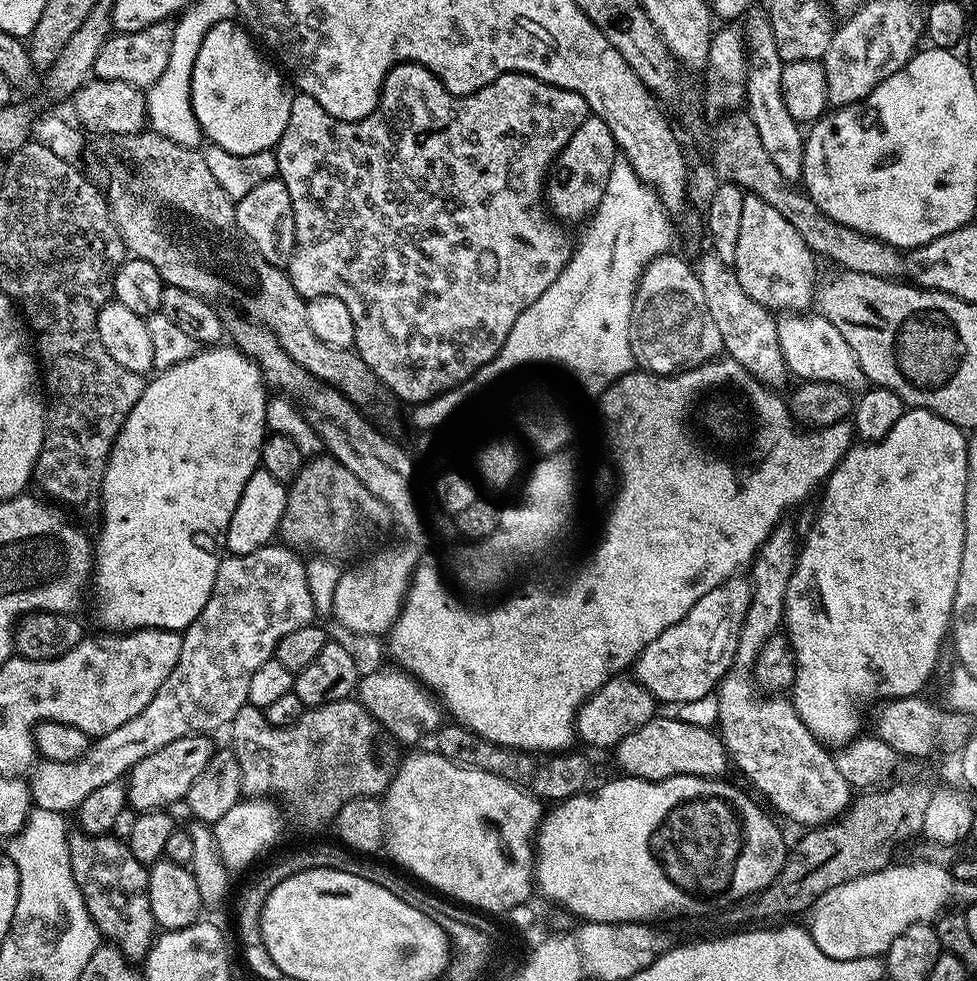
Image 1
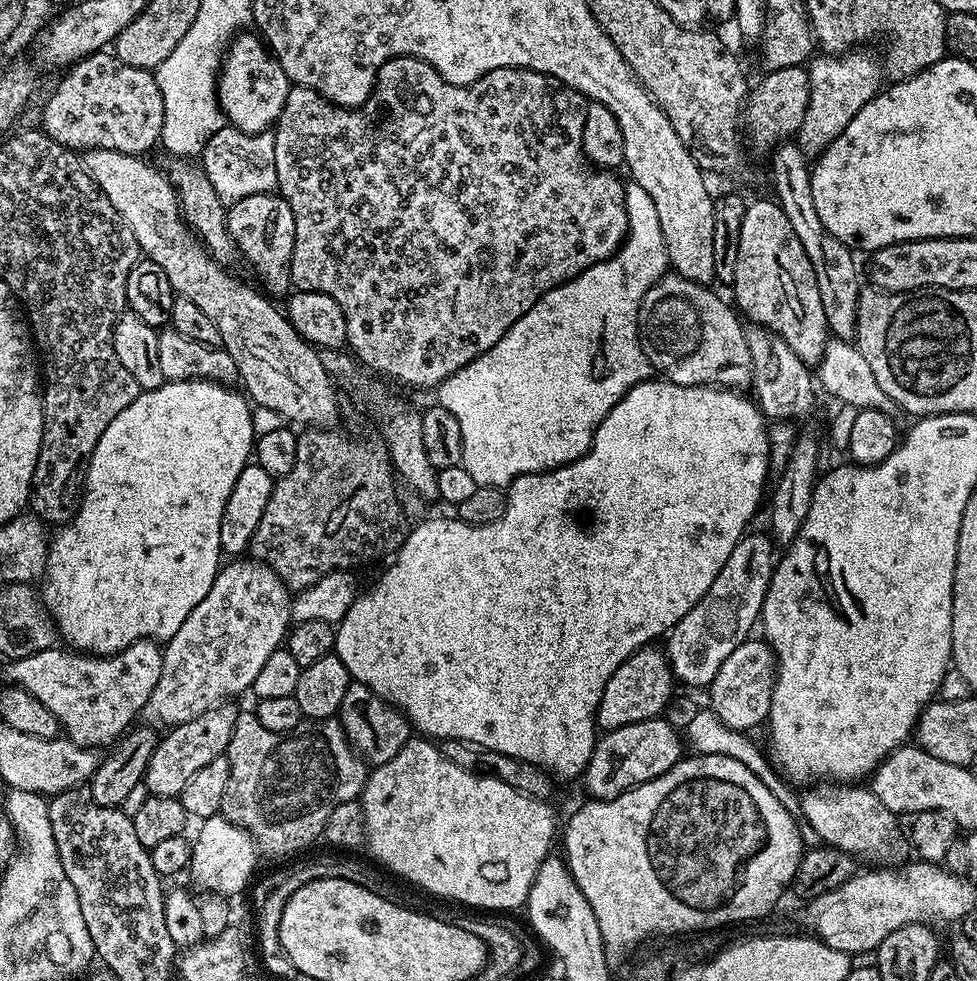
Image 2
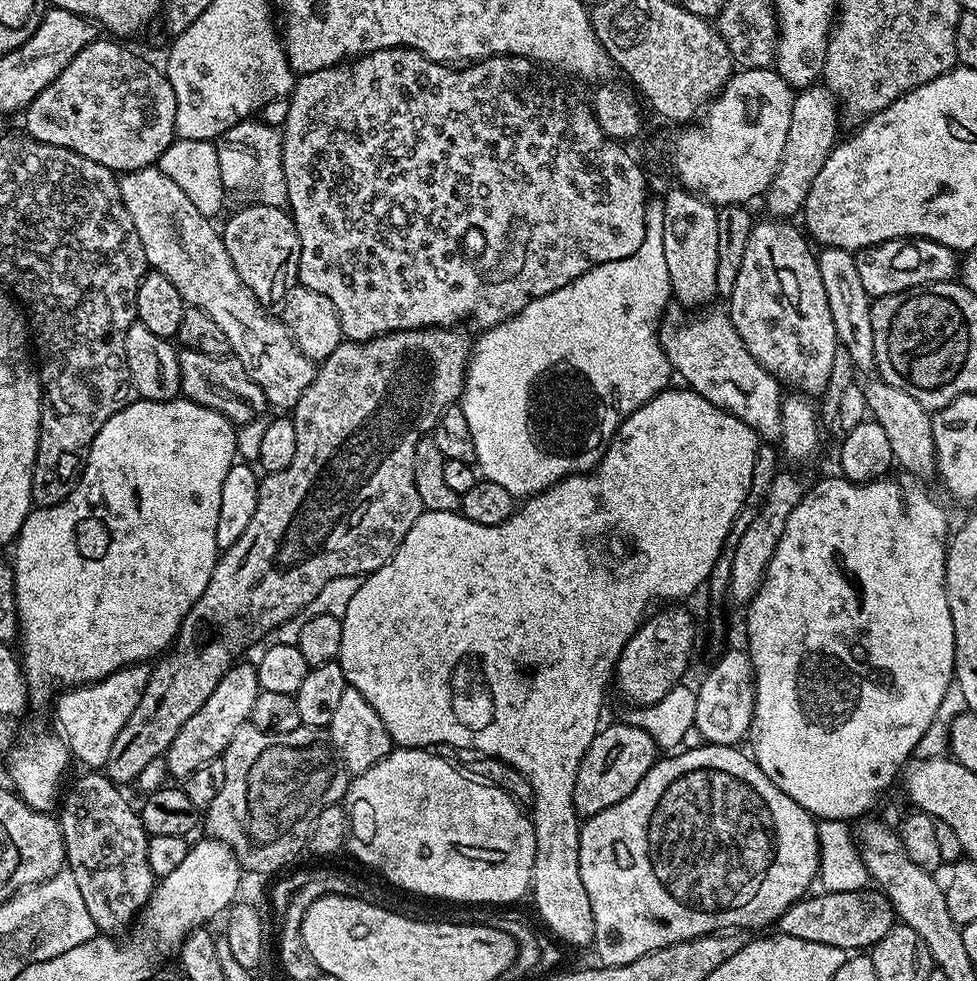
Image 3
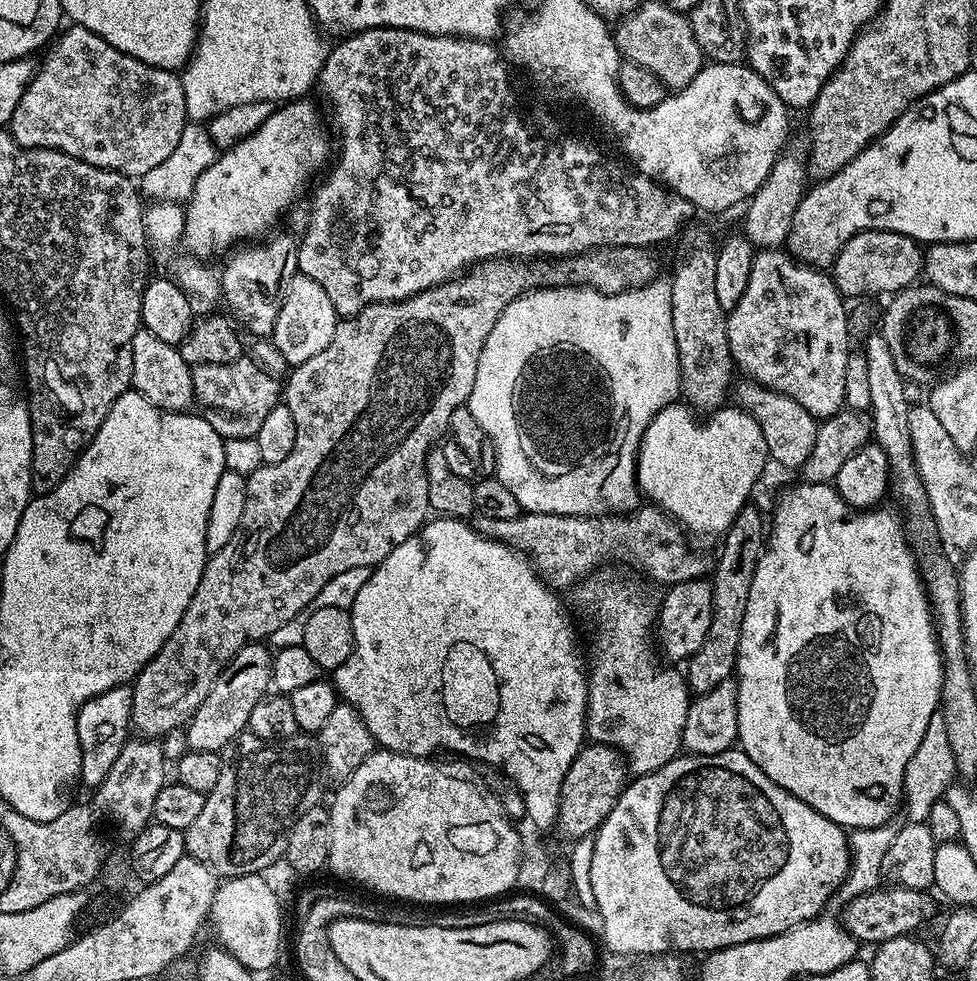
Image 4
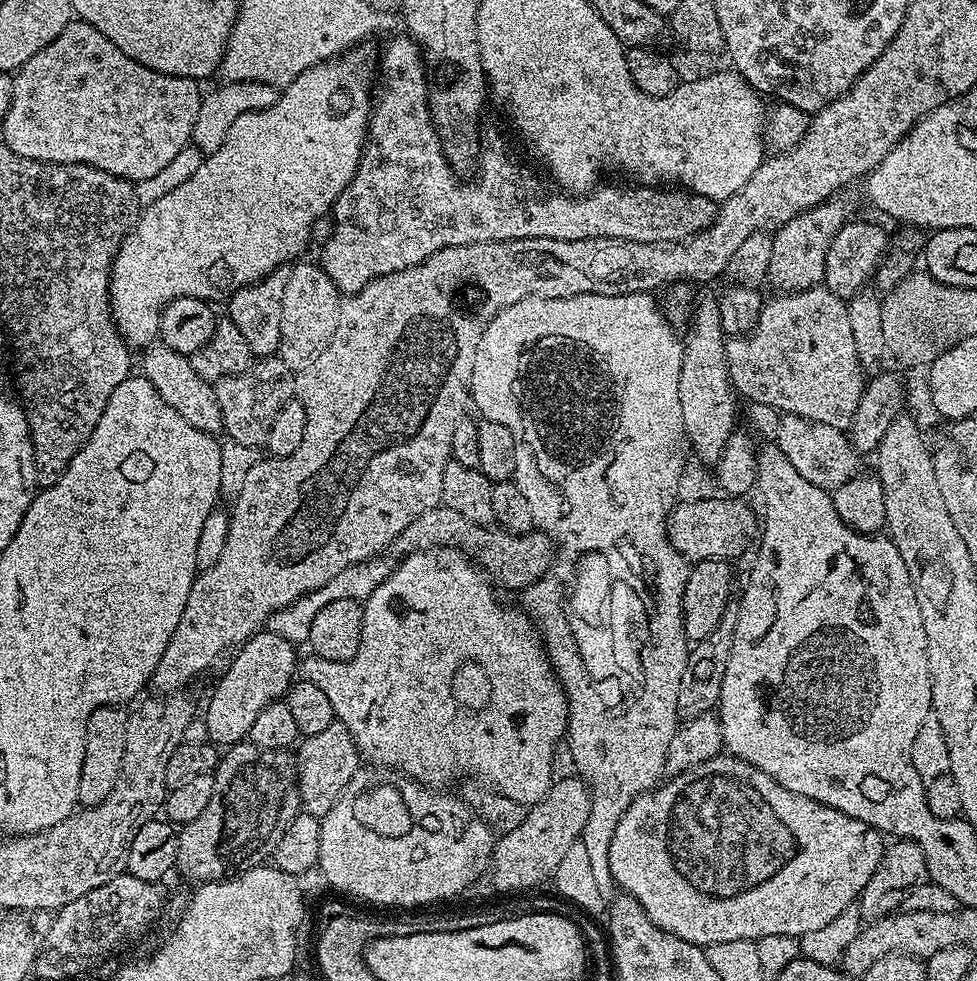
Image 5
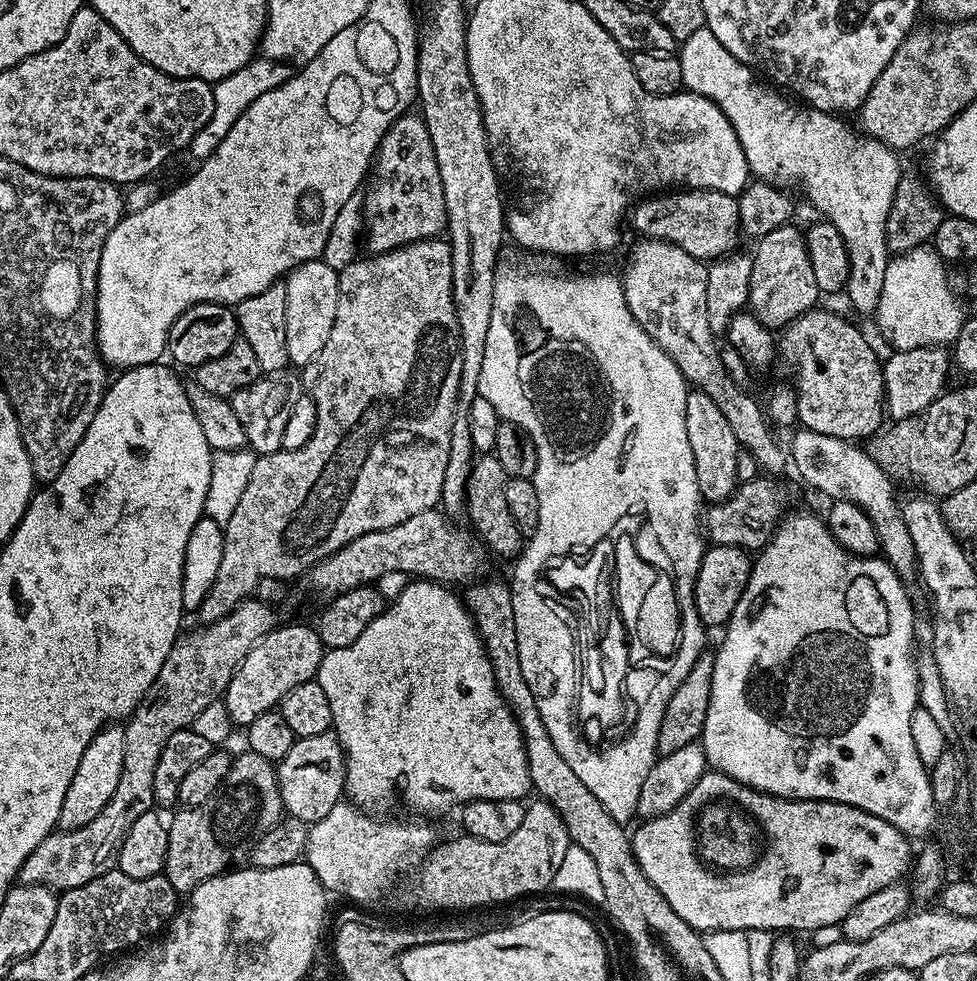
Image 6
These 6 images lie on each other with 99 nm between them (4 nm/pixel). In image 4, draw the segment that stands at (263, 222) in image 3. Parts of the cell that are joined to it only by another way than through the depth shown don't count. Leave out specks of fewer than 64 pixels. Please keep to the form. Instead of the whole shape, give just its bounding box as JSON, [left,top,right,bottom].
[220,234,298,338]

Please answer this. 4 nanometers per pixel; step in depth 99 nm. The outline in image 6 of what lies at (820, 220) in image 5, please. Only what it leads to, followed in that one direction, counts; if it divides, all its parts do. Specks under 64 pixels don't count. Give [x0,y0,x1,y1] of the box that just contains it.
[747,223,822,330]

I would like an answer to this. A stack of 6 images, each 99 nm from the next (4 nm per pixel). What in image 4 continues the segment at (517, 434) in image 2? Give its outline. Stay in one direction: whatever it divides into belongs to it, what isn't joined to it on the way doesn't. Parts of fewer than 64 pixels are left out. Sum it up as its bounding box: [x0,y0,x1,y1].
[466,278,681,517]

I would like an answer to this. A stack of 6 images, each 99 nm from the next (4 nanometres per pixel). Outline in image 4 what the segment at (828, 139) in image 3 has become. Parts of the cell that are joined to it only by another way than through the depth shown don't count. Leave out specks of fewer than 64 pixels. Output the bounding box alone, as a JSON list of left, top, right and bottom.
[742,142,810,250]

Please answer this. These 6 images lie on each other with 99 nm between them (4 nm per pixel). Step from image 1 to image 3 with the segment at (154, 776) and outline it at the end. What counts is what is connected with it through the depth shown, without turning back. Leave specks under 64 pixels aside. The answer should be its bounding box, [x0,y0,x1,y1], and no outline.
[166,663,260,778]

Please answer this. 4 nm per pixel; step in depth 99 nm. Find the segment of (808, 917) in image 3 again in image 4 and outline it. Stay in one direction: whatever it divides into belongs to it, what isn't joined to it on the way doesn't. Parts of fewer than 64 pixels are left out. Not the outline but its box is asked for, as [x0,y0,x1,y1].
[842,886,936,946]

